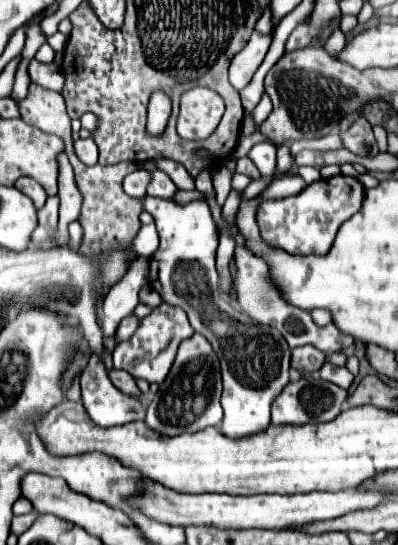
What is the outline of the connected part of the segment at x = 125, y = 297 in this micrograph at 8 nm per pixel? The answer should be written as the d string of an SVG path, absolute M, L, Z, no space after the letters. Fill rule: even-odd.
M137 257L137 261L133 261L129 273L125 279L121 279L105 297L103 305L101 305L101 327L103 333L109 337L117 331L119 323L133 313L133 309L139 305L137 293L139 289L148 283L149 259L145 257Z

